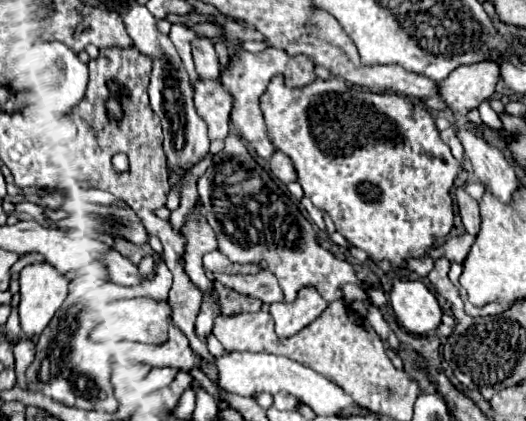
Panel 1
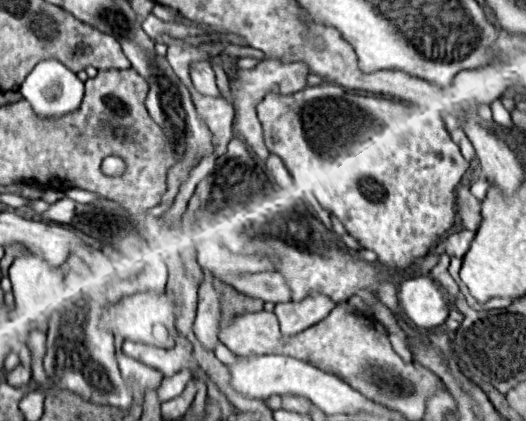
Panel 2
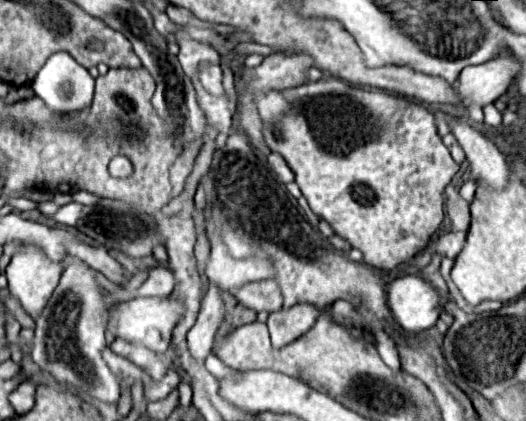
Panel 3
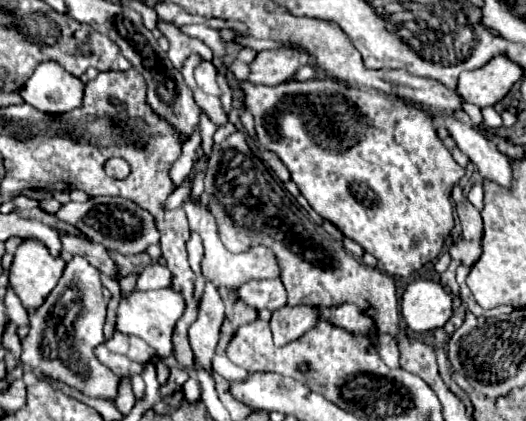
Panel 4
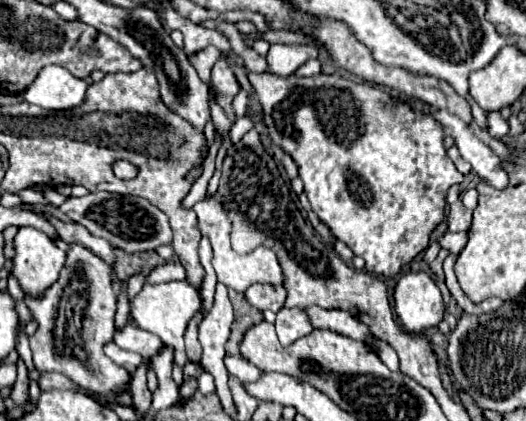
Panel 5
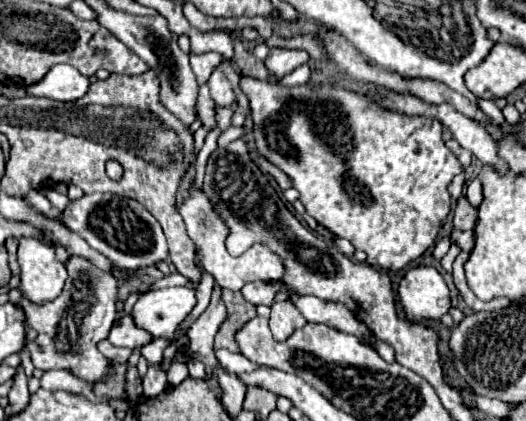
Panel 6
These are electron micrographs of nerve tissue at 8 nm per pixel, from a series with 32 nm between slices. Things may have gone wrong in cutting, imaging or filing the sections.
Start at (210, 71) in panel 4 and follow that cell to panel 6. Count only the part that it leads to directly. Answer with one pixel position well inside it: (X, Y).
(221, 90)

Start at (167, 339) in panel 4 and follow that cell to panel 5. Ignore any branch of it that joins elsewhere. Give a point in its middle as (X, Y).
(164, 310)

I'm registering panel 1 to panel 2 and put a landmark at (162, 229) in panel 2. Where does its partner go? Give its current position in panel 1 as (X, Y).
(174, 229)

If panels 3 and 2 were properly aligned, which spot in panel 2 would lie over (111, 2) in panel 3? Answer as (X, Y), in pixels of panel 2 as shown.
(100, 6)

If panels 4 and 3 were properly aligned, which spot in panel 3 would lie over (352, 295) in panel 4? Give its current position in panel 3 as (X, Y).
(343, 291)

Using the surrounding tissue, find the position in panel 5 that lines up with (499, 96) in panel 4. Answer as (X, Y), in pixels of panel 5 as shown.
(508, 100)

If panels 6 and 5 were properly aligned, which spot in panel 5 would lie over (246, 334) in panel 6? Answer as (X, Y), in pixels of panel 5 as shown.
(255, 342)

